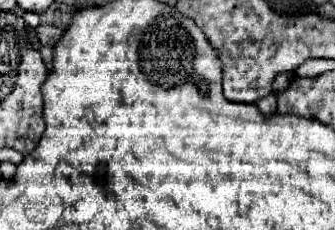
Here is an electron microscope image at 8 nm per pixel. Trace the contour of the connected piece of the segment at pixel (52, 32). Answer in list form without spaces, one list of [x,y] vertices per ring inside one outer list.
[[[39,25],[37,27],[37,37],[39,37],[41,45],[49,45],[49,47],[55,47],[63,33],[65,33],[65,29],[59,29],[53,25]]]

